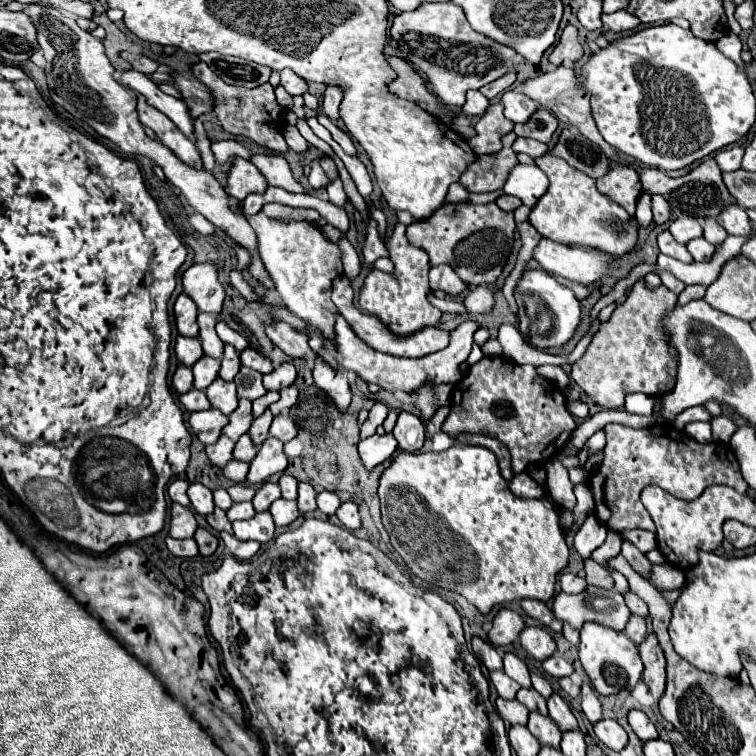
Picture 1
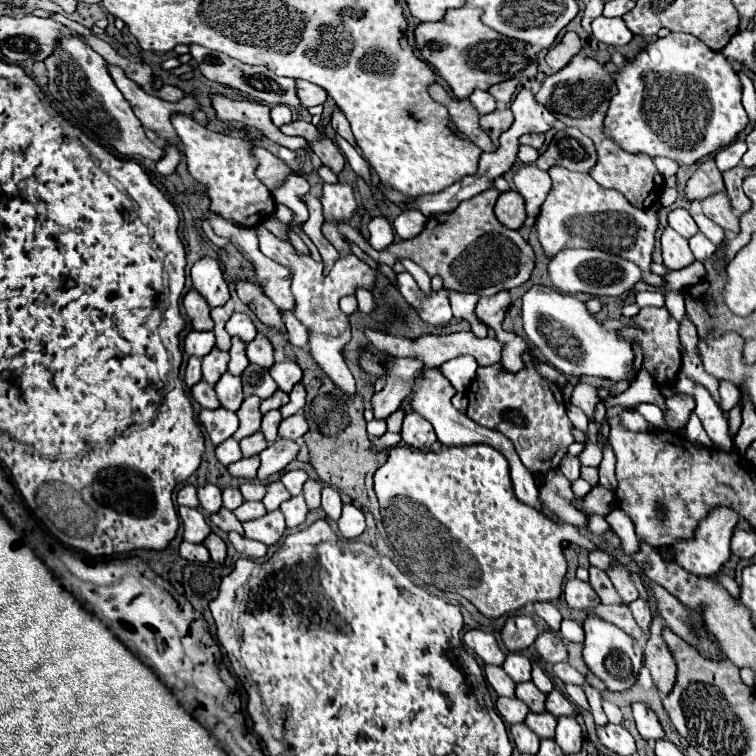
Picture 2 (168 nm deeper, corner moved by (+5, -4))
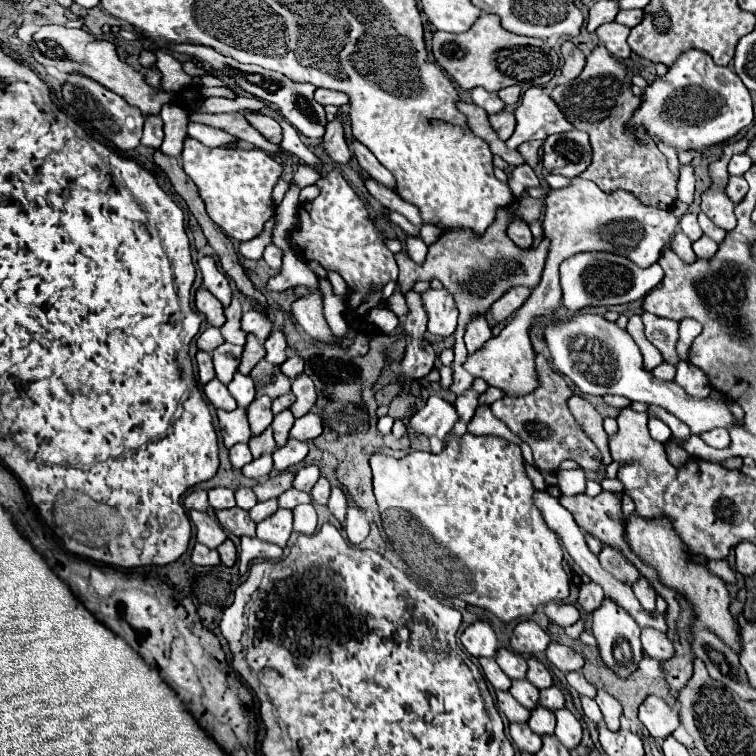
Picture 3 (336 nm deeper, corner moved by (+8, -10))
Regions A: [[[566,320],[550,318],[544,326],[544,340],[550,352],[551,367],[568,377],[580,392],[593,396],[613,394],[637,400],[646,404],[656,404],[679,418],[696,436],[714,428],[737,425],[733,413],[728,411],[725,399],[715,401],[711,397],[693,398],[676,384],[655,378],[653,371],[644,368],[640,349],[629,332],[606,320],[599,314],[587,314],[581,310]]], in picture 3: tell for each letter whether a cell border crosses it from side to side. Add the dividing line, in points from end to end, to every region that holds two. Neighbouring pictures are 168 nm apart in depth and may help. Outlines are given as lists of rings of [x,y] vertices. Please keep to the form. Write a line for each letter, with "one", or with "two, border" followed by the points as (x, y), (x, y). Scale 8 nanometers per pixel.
A: one

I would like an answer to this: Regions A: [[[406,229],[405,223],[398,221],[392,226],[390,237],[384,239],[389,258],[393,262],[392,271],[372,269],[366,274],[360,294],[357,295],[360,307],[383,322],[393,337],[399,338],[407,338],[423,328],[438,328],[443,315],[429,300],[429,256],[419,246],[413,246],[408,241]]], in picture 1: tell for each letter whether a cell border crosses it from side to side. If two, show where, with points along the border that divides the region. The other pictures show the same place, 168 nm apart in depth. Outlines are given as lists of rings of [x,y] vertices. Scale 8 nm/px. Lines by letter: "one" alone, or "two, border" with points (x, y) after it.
A: one

